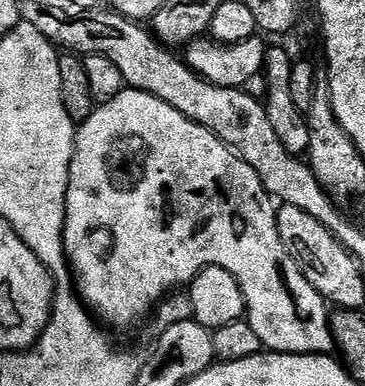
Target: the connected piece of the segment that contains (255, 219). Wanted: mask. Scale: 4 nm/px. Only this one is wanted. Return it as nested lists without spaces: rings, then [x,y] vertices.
[[[132,89],[123,90],[111,101],[94,106],[91,117],[87,117],[87,121],[76,128],[73,140],[73,160],[69,170],[69,184],[65,198],[65,257],[75,276],[77,294],[81,296],[86,308],[95,313],[96,318],[104,321],[110,328],[135,326],[166,296],[184,288],[187,283],[185,259],[189,259],[190,272],[196,273],[202,267],[222,267],[227,269],[227,273],[236,277],[243,289],[247,321],[251,325],[251,329],[255,329],[255,333],[259,333],[262,348],[283,355],[324,355],[332,352],[335,344],[329,328],[330,308],[323,296],[309,284],[307,277],[301,271],[301,266],[289,256],[289,251],[279,237],[277,213],[278,208],[275,206],[273,196],[265,188],[263,181],[255,173],[255,169],[251,169],[251,165],[247,165],[245,159],[242,159],[233,148],[225,144],[212,131],[183,117],[183,113],[179,113],[179,109],[167,105],[167,101],[159,101],[159,97],[155,97],[151,93]]]

